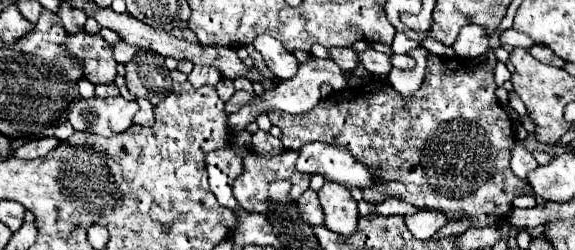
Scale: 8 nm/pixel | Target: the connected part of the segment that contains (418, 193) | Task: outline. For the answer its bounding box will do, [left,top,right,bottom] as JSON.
[268,50,530,226]

